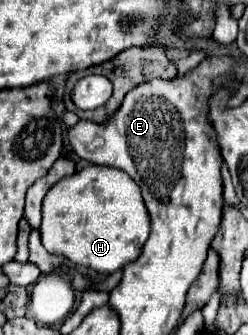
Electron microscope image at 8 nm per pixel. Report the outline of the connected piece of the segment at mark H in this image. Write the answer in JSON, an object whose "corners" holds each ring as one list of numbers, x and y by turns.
{"corners":[[88,165,82,171,60,179,42,203,42,245,102,275,112,275,140,257,150,235,150,217,140,189,124,171,108,165]]}

